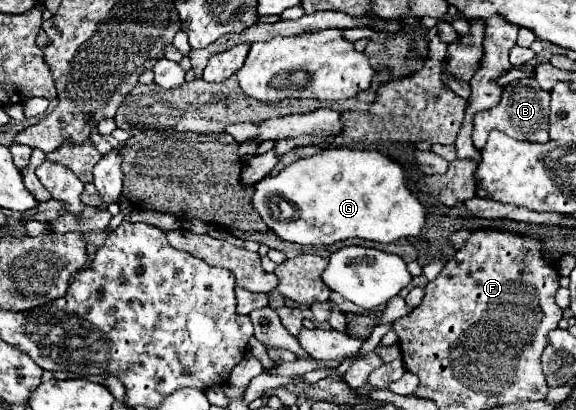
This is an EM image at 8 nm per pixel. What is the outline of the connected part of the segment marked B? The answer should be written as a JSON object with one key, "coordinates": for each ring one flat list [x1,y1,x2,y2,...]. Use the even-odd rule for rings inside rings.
{"coordinates":[[526,77,526,79,506,85,502,93,502,101,494,109,474,115,474,131,472,131,474,147,480,151,486,145,488,133,492,129,498,129,518,141,546,143,548,141,548,115,550,115,548,105,550,105,550,93,542,91,534,77]]}

